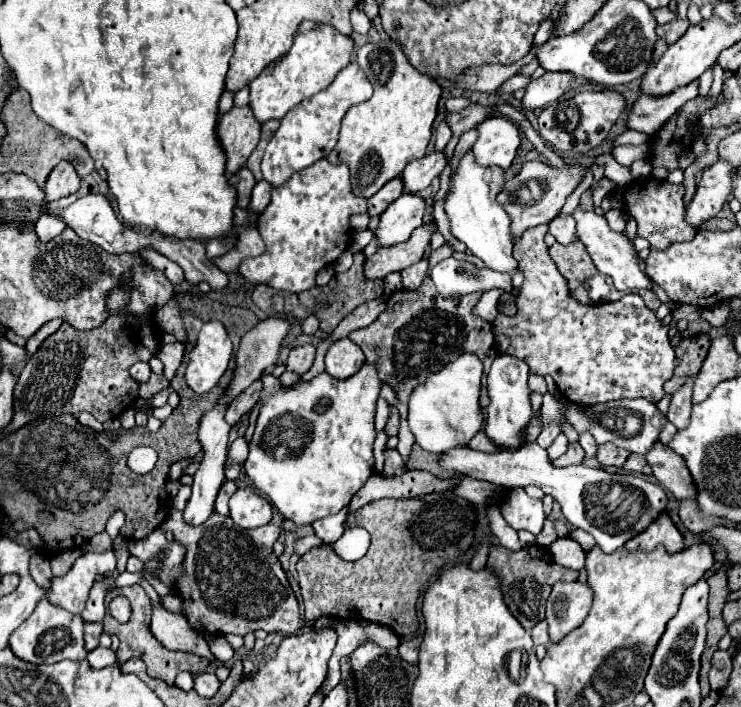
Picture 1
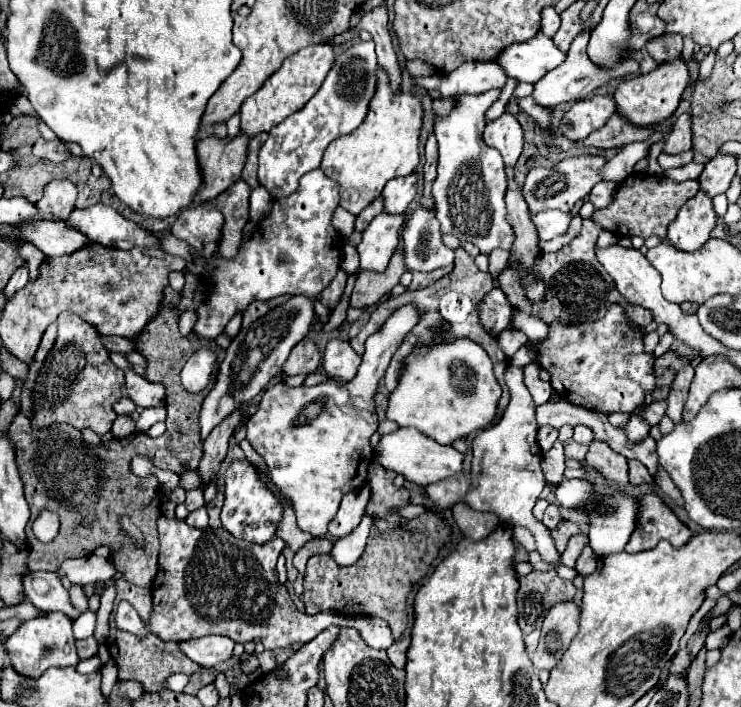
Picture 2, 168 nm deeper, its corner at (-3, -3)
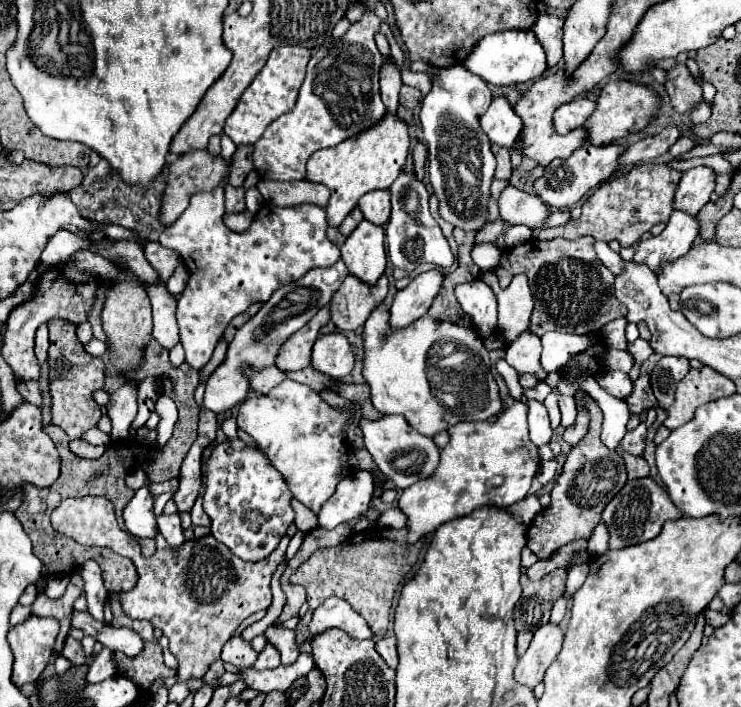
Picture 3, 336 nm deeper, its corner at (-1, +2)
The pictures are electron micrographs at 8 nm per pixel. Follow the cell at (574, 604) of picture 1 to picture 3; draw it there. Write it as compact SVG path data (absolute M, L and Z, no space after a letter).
M547 622L547 626L537 628L527 652L519 658L519 664L515 668L517 682L535 688L543 680L545 670L557 658L563 638L565 638L565 634L559 624Z

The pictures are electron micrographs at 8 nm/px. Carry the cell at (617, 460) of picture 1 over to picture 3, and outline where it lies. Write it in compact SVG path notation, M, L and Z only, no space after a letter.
M577 390L575 402L581 402L583 408L589 412L591 424L585 438L569 452L563 472L551 492L551 504L535 516L527 530L527 546L537 554L537 558L549 558L559 546L575 538L589 538L593 528L601 520L603 508L627 482L623 456L615 450L609 450L599 438L603 420L599 404L585 390Z

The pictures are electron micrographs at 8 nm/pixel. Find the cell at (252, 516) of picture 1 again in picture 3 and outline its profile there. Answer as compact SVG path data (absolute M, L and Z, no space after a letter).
M225 440L213 448L211 458L205 464L205 512L211 516L211 534L229 546L233 554L237 554L243 560L257 562L267 558L273 548L279 544L281 536L285 536L289 524L295 520L295 514L289 506L291 492L283 480L283 476L271 466L267 456L253 448L247 446L241 440Z

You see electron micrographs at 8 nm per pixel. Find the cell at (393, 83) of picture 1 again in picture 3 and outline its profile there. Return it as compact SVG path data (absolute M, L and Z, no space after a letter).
M385 112L381 122L375 122L369 130L347 138L335 148L317 150L307 162L307 180L321 182L331 190L331 200L327 206L329 226L339 226L343 218L357 206L359 198L371 190L389 188L397 180L397 174L405 168L409 154L409 126L397 114Z

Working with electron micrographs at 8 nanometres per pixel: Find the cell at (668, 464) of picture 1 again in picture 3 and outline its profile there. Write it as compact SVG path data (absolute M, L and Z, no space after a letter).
M639 424L637 428L629 430L625 434L625 438L621 440L617 452L629 452L633 456L641 456L643 454L643 448L645 448L645 434L647 434L645 424Z

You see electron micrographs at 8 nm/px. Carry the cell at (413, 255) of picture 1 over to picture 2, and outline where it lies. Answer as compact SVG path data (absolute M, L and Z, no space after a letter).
M399 251L391 257L391 261L383 273L361 271L357 275L355 289L351 293L351 307L357 307L357 309L373 307L385 295L391 293L391 289L399 283L399 277L405 271L407 271L407 267L403 267L403 255L399 255Z

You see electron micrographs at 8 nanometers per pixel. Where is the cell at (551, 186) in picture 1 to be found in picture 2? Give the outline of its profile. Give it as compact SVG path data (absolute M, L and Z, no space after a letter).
M579 155L579 157L569 157L563 159L561 163L553 165L551 169L535 167L529 171L525 187L523 187L523 197L529 205L529 211L547 211L547 209L559 209L559 211L571 211L571 207L585 199L591 189L601 181L599 169L605 165L603 157L595 155Z

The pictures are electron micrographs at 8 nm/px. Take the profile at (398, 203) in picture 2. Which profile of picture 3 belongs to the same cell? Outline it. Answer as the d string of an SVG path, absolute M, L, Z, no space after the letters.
M375 190L365 194L365 198L359 200L359 208L363 210L365 220L373 224L387 224L389 220L389 190Z

